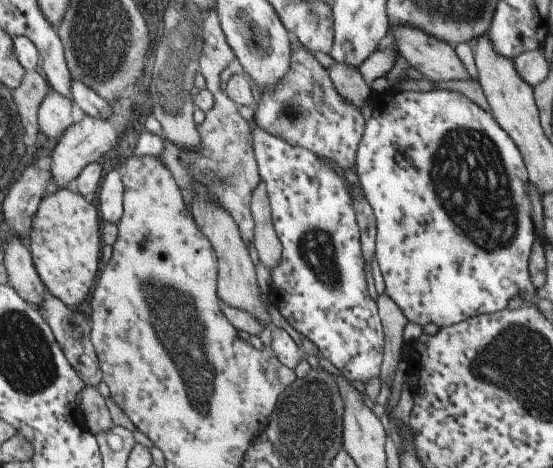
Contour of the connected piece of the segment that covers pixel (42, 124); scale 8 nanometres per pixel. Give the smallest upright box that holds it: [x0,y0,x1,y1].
[37,90,71,138]

